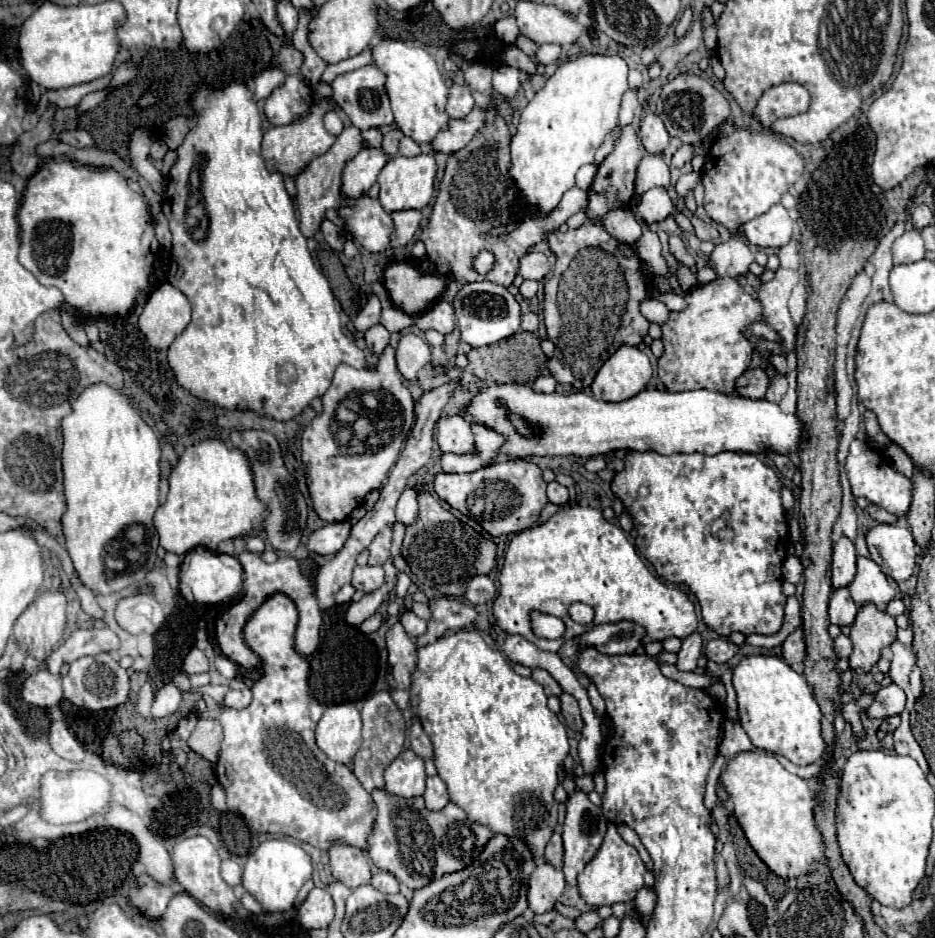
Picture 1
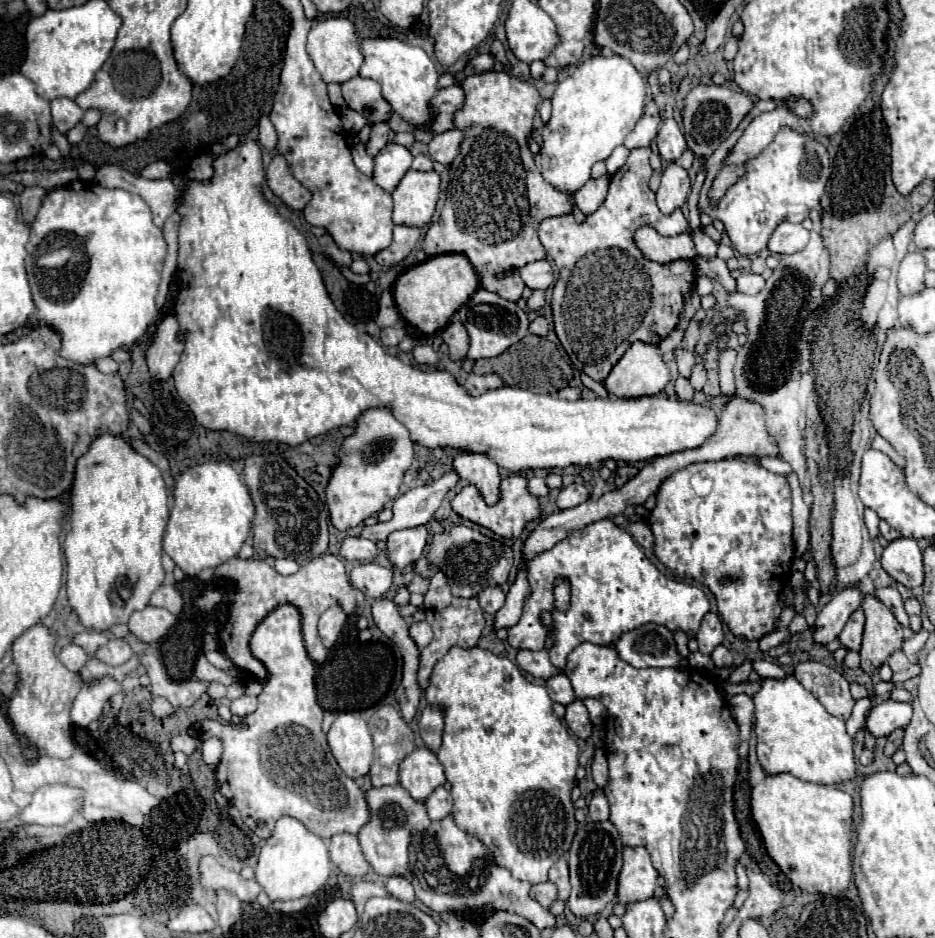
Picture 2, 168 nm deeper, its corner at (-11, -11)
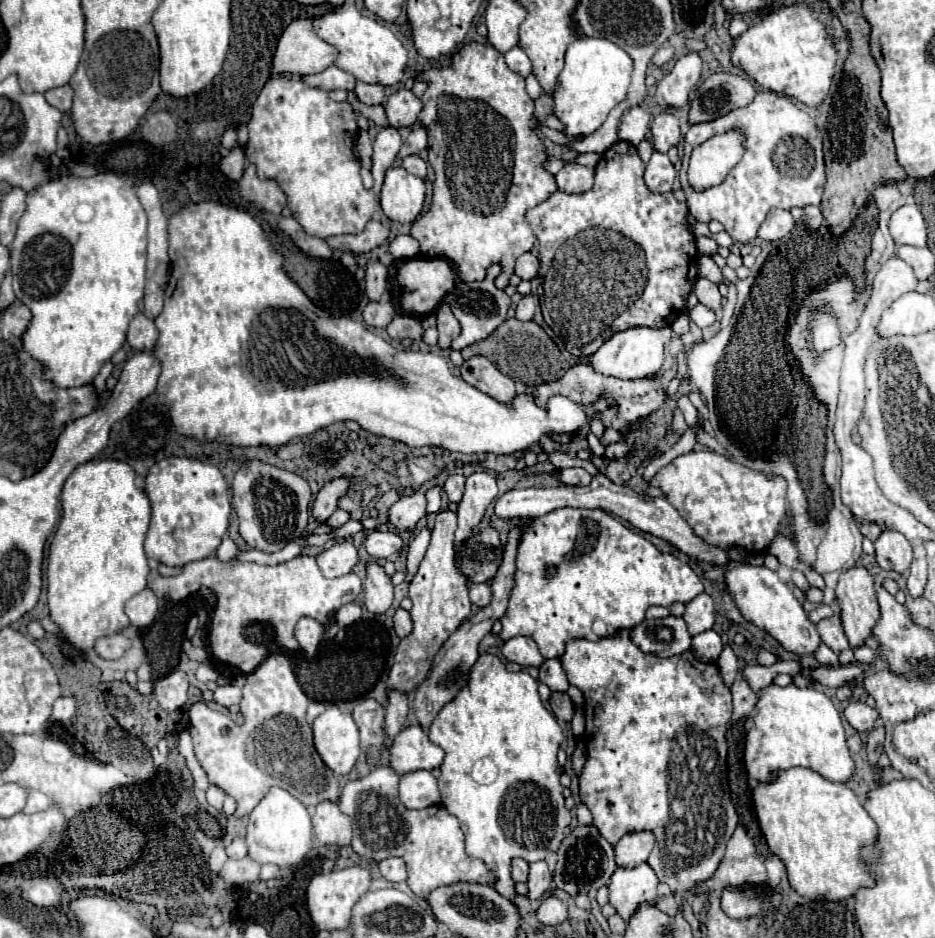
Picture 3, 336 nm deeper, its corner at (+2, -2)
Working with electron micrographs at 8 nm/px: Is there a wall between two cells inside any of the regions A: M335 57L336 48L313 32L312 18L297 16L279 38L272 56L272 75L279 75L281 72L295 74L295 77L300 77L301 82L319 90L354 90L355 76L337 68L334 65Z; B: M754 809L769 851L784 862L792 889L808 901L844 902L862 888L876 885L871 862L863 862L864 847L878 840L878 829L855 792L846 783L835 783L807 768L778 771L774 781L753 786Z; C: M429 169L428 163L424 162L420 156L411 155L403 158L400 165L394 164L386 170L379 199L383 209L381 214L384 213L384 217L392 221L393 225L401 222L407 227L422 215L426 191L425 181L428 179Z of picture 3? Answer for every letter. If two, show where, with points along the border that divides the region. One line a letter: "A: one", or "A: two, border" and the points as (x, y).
A: two, border (333, 65), (331, 64), (316, 73), (305, 74), (300, 77)
B: one
C: two, border (400, 166), (412, 173), (424, 181)

